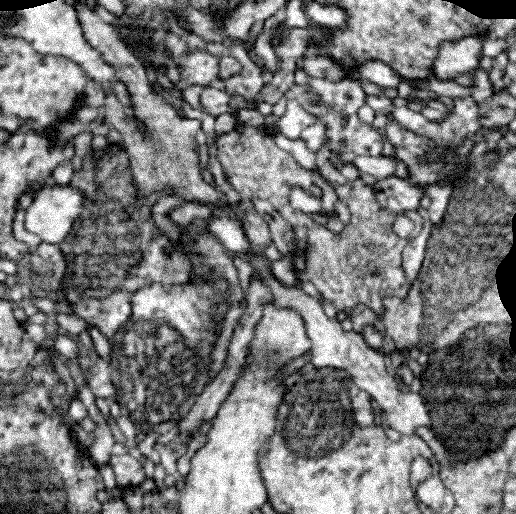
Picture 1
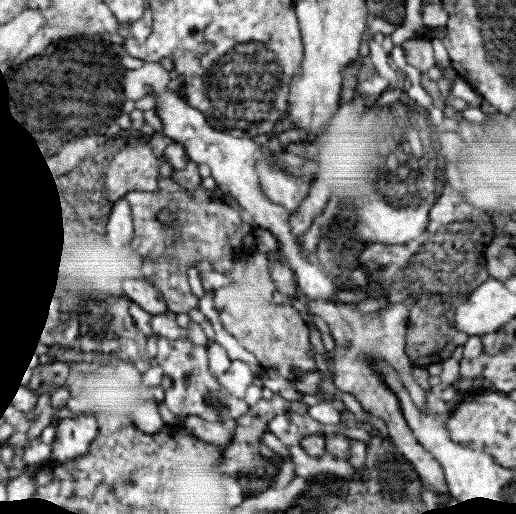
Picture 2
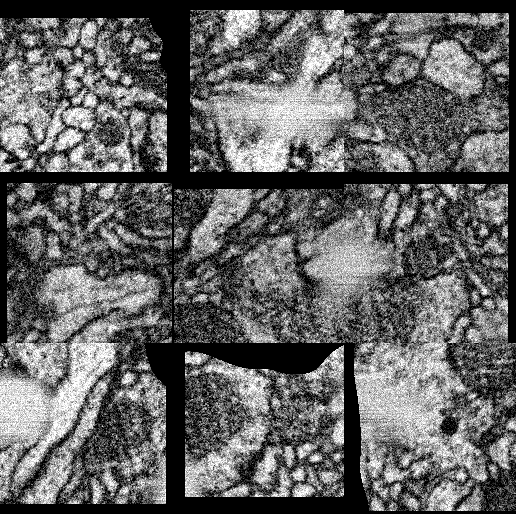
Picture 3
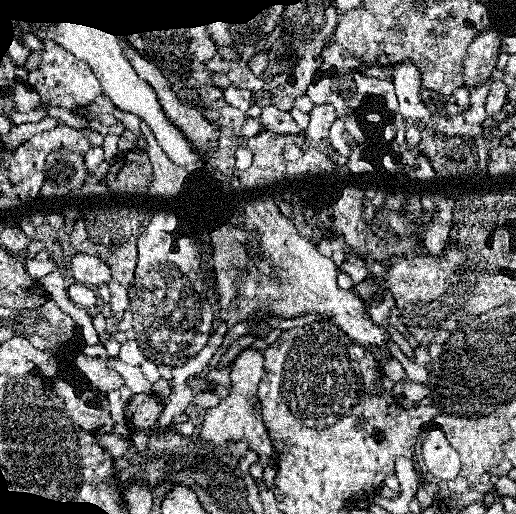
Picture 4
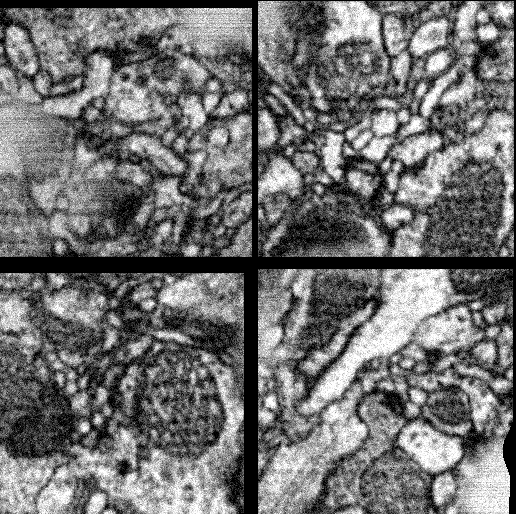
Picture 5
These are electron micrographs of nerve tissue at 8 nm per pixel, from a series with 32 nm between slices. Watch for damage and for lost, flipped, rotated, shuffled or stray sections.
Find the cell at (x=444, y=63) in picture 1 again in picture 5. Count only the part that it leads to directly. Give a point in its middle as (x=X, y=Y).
(x=20, y=55)

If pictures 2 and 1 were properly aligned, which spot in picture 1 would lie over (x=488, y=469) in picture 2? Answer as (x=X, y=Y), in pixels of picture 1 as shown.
(x=37, y=37)

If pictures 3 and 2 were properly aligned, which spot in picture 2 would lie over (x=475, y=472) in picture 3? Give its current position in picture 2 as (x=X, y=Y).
(x=141, y=44)

